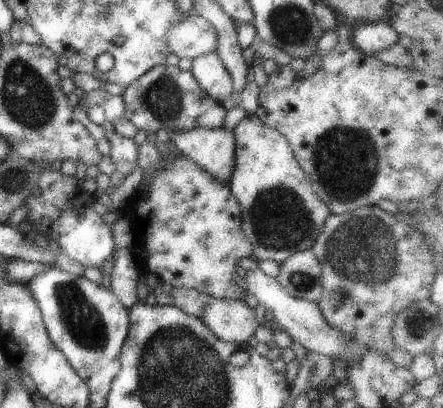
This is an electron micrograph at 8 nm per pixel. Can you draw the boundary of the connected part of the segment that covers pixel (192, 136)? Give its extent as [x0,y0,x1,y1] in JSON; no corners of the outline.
[170,127,235,182]

